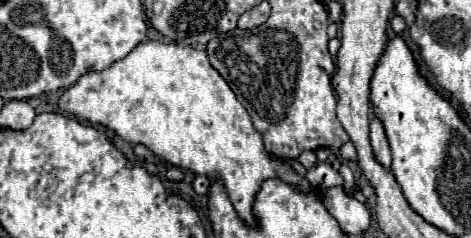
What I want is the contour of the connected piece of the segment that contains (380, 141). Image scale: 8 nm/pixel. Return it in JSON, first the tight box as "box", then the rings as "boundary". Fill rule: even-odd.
{"box":[370,118,392,170],"boundary":[[[374,118],[370,122],[370,144],[372,144],[372,150],[374,150],[374,158],[386,170],[390,170],[392,154],[390,154],[390,146],[388,146],[388,140],[386,140],[386,134],[384,134],[384,126],[382,126],[382,122],[378,118]]]}

